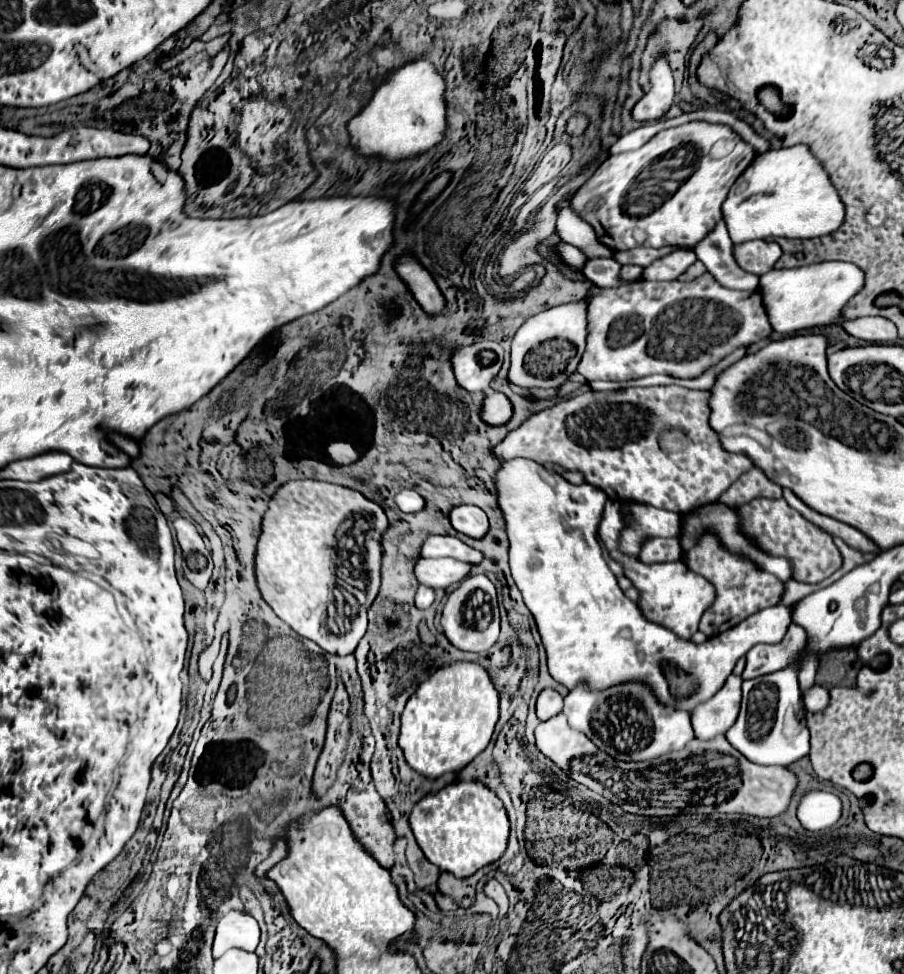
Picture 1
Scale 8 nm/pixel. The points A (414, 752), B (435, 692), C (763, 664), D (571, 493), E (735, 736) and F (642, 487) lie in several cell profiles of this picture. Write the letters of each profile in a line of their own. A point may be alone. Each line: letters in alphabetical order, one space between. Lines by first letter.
A B
C
D
E
F

